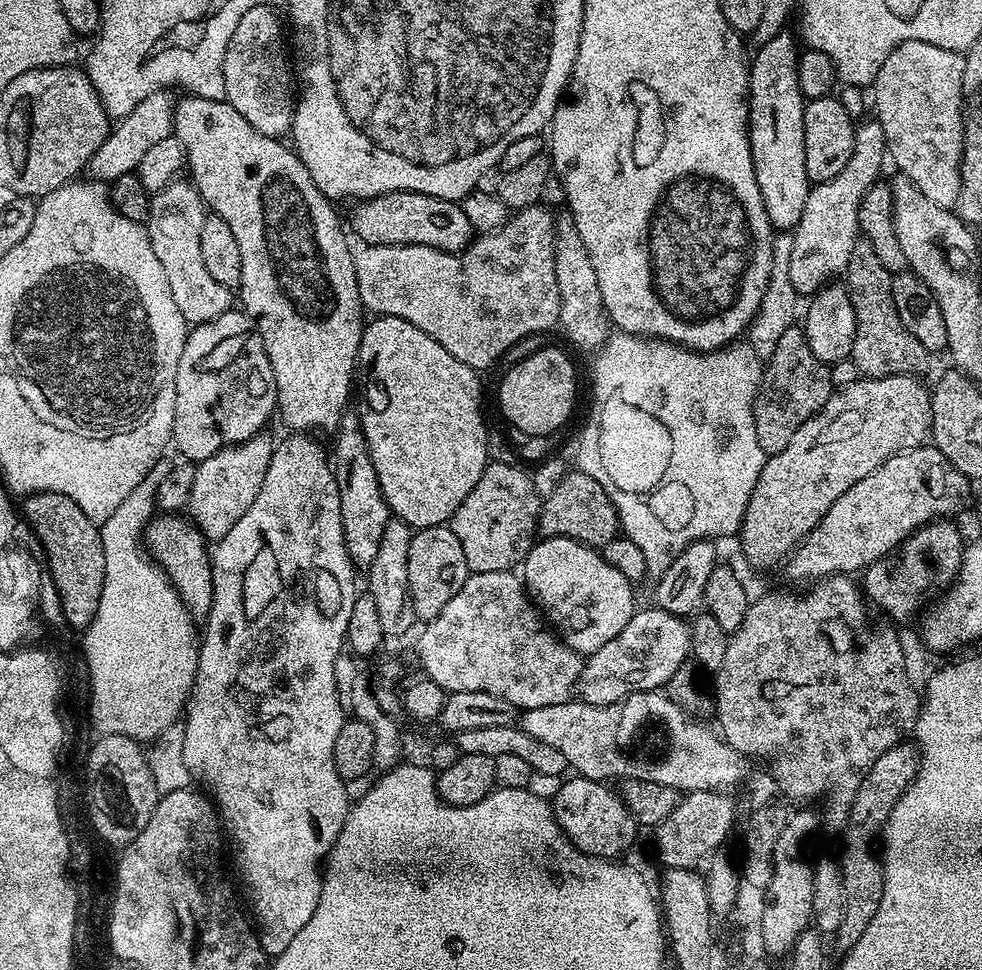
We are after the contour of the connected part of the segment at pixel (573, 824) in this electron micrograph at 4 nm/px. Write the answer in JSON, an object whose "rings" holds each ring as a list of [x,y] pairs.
{"rings":[[[579,774],[573,777],[573,780],[565,779],[565,784],[557,790],[556,797],[551,797],[550,800],[558,826],[579,852],[597,856],[599,860],[615,861],[635,842],[637,822],[624,804],[623,795],[619,791],[611,792],[607,783]]]}

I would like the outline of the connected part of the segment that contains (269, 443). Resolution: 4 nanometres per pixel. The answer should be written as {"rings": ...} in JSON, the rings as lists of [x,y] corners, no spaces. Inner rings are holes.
{"rings":[[[262,431],[246,442],[231,444],[228,448],[218,450],[210,458],[199,461],[195,467],[196,474],[186,512],[208,542],[226,538],[226,534],[230,534],[230,529],[237,524],[238,518],[242,518],[242,514],[250,510],[254,498],[258,498],[266,470],[270,470],[274,447],[274,440],[268,435],[267,431]]]}

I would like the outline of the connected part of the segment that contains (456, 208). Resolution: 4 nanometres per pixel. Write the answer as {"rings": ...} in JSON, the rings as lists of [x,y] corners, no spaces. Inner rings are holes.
{"rings":[[[387,192],[357,203],[353,208],[356,209],[352,212],[351,235],[364,240],[360,242],[368,246],[413,244],[443,252],[463,252],[474,239],[474,229],[470,218],[466,218],[463,203],[454,200],[417,192]]]}

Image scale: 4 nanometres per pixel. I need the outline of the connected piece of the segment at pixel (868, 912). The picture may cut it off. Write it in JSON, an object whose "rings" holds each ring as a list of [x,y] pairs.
{"rings":[[[901,742],[894,745],[882,758],[870,766],[870,770],[862,778],[858,790],[854,794],[854,802],[848,811],[848,820],[842,829],[844,845],[840,848],[838,863],[840,872],[844,875],[844,893],[846,906],[844,907],[844,921],[834,934],[834,940],[841,944],[841,949],[847,950],[866,930],[878,902],[882,902],[884,889],[884,869],[881,857],[872,849],[872,843],[877,843],[884,823],[888,820],[890,810],[898,802],[901,794],[908,789],[916,772],[920,768],[920,753],[912,742]]]}

